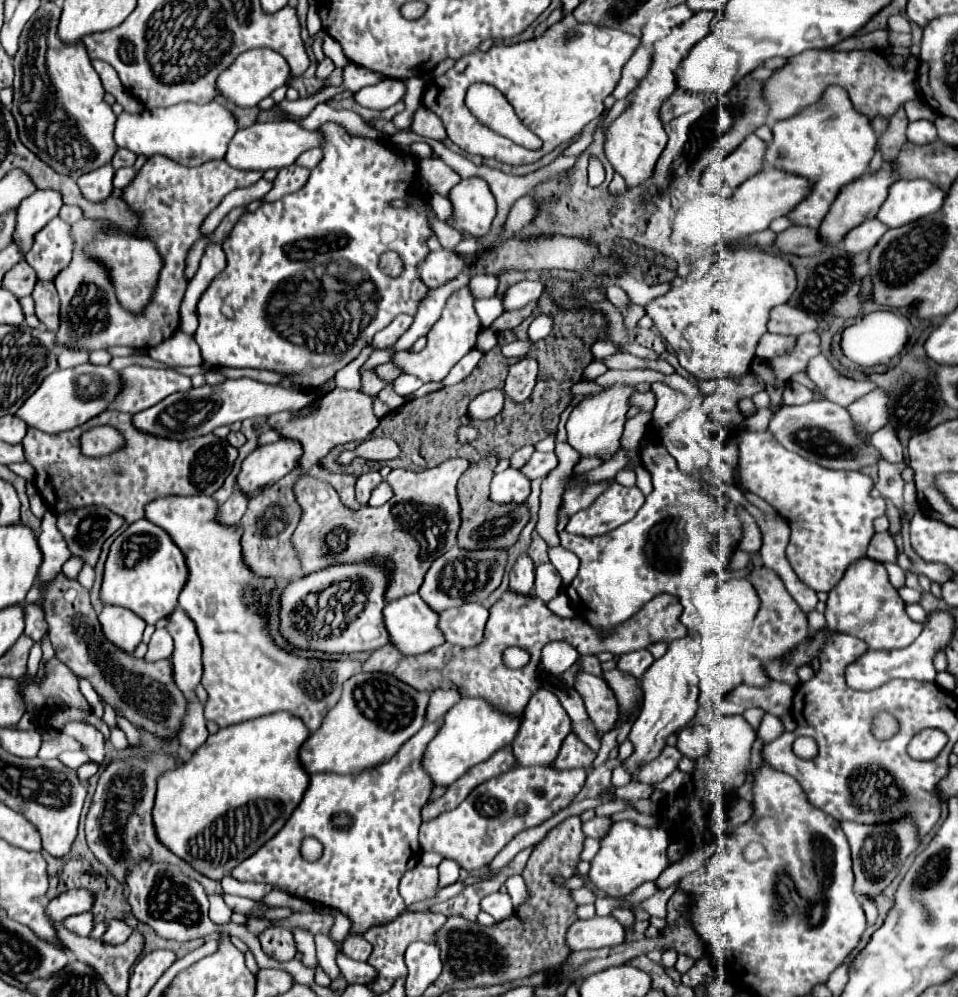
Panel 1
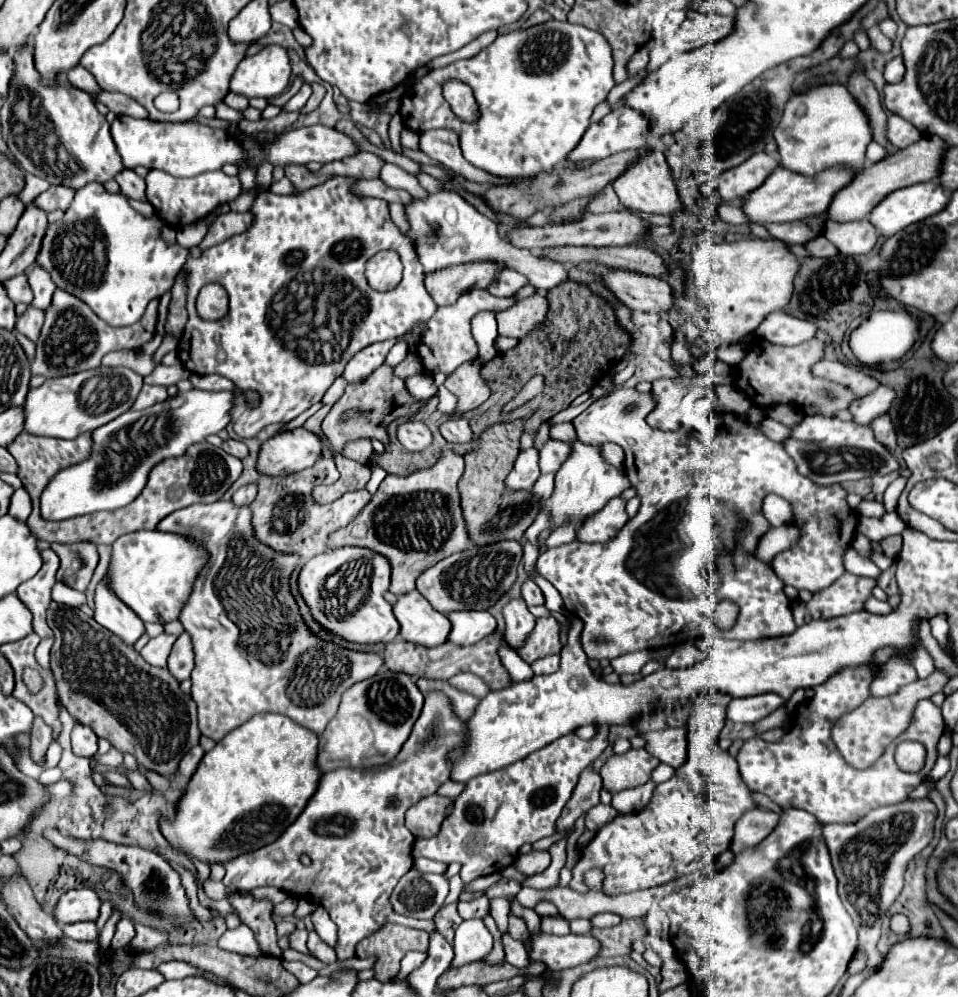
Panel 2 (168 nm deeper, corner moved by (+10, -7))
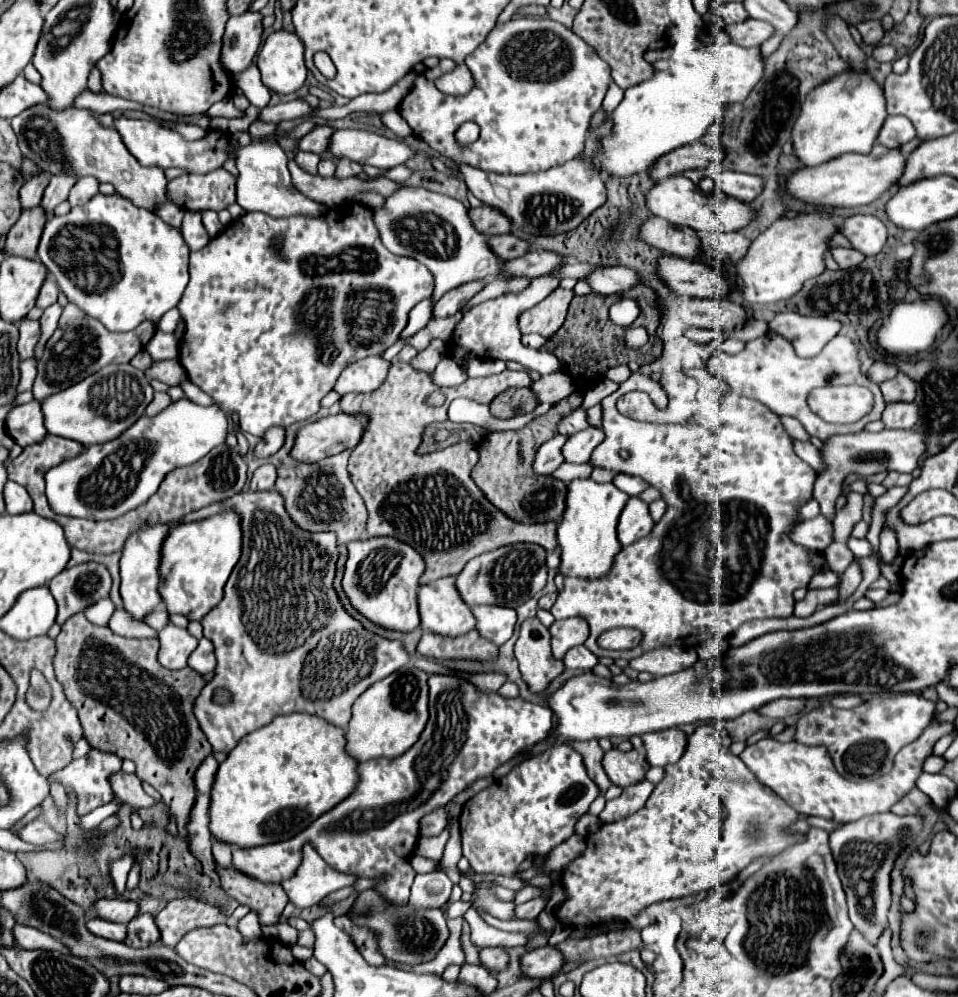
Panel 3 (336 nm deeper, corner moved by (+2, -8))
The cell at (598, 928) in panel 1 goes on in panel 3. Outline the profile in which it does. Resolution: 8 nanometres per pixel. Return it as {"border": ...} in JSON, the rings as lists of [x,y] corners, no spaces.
{"border":[[[543,946],[535,948],[523,954],[521,958],[521,970],[531,976],[531,978],[543,978],[543,976],[553,976],[565,966],[565,956],[559,948],[555,946]]]}

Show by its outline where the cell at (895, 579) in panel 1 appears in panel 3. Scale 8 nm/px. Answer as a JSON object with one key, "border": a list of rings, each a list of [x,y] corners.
{"border":[[[855,558],[855,560],[849,564],[849,568],[845,570],[845,578],[843,578],[843,582],[841,582],[841,590],[839,590],[841,602],[847,600],[847,598],[855,592],[855,588],[861,584],[861,580],[863,580],[861,564],[859,564],[859,560]]]}

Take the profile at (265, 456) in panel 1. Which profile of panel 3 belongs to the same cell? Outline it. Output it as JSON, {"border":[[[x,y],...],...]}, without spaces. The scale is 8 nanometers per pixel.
{"border":[[[335,414],[311,422],[297,432],[289,454],[293,454],[297,462],[319,462],[321,458],[339,454],[341,450],[351,450],[357,446],[365,422],[363,416],[347,414]]]}

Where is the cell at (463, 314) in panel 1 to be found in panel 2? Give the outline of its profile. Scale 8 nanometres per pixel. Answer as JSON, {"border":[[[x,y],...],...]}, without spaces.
{"border":[[[473,289],[469,293],[463,293],[455,305],[447,305],[447,307],[439,307],[435,311],[435,315],[429,319],[426,329],[422,334],[419,344],[419,355],[423,359],[423,369],[429,375],[435,375],[439,371],[451,373],[455,371],[461,363],[465,361],[473,361],[477,359],[477,343],[471,335],[471,317],[477,315],[479,311],[505,311],[509,307],[513,307],[517,303],[517,299],[507,297],[507,299],[499,299],[493,297],[487,289]]]}

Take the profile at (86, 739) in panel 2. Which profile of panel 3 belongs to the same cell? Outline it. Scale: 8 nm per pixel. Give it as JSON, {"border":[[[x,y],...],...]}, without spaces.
{"border":[[[91,748],[83,758],[73,760],[65,770],[57,772],[55,778],[65,786],[65,790],[77,792],[77,812],[79,816],[85,816],[115,798],[107,776],[119,768],[121,760],[117,754]]]}

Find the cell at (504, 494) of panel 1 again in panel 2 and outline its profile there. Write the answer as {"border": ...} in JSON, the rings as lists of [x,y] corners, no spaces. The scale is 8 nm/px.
{"border":[[[523,449],[515,461],[513,471],[507,477],[507,489],[531,489],[539,477],[539,449]]]}

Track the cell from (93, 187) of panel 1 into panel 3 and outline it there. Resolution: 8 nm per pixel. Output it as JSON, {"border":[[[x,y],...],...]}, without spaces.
{"border":[[[97,192],[93,196],[93,200],[89,200],[85,206],[75,206],[71,208],[69,214],[61,216],[53,216],[49,218],[49,222],[45,224],[41,242],[39,242],[39,260],[45,264],[45,268],[55,276],[59,288],[65,292],[65,296],[69,298],[69,302],[77,304],[87,316],[93,316],[97,320],[101,320],[111,332],[129,332],[135,326],[139,326],[143,320],[153,320],[157,322],[169,308],[175,308],[181,300],[181,294],[189,282],[189,246],[185,244],[181,232],[169,224],[165,224],[157,214],[153,214],[151,210],[141,210],[139,206],[133,206],[133,202],[121,198],[121,194],[111,194],[105,196],[101,192]]]}

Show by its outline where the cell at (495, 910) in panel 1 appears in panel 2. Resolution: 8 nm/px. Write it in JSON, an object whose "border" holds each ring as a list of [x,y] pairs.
{"border":[[[481,895],[473,901],[459,901],[457,903],[457,911],[463,919],[475,919],[475,917],[481,919],[481,917],[485,917],[487,909],[489,909],[489,899],[485,895]]]}

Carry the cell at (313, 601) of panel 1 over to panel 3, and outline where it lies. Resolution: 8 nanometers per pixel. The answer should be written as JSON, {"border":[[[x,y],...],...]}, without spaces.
{"border":[[[369,538],[347,544],[347,562],[343,568],[341,590],[349,604],[369,622],[397,632],[411,632],[419,626],[417,580],[425,568],[423,558],[407,544],[395,538]]]}

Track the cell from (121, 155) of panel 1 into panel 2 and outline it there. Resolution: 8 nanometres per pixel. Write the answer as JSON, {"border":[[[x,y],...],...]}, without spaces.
{"border":[[[125,169],[125,173],[117,175],[115,181],[121,187],[121,193],[129,199],[137,199],[137,201],[147,201],[145,197],[145,179],[139,177],[135,171]]]}

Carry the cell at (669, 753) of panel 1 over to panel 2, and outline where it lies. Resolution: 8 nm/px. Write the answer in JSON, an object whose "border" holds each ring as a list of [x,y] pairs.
{"border":[[[629,749],[623,755],[613,755],[601,767],[603,787],[609,793],[619,793],[649,781],[649,773],[659,761],[645,749]]]}

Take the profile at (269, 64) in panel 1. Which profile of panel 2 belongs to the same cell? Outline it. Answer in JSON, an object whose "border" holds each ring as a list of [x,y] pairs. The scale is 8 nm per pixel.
{"border":[[[267,45],[239,63],[231,91],[251,97],[277,97],[291,81],[291,61],[283,45]]]}

